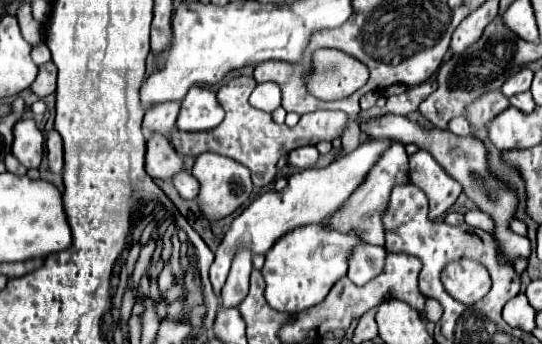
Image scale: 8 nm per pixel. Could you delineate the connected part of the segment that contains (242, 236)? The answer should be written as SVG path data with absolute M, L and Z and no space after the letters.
M392 138L364 140L356 150L336 158L326 168L310 168L310 170L292 174L288 178L288 186L282 192L272 190L272 192L266 192L260 198L256 198L240 216L234 218L230 230L226 232L222 244L216 250L216 260L210 266L210 282L214 286L214 292L220 294L222 286L226 282L228 270L230 270L230 262L238 248L244 246L244 248L250 248L252 252L264 254L288 230L330 218L350 198L350 194L364 182L364 178L368 176L372 166L378 162L378 158L386 152L390 142L392 142Z

